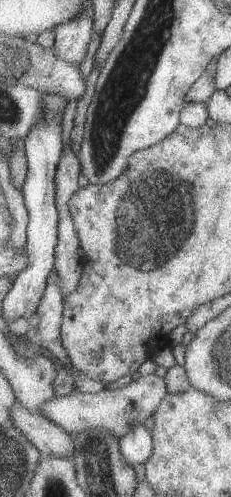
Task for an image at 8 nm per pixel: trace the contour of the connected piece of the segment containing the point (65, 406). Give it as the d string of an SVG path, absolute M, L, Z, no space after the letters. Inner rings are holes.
M155 373L148 374L133 381L121 389L105 389L103 392L84 393L73 390L68 395L58 396L43 404L45 416L64 428L69 434L79 434L89 428L103 428L113 432L113 436L123 438L129 434L129 427L144 424L145 419L153 417L165 396L167 396L167 381Z

